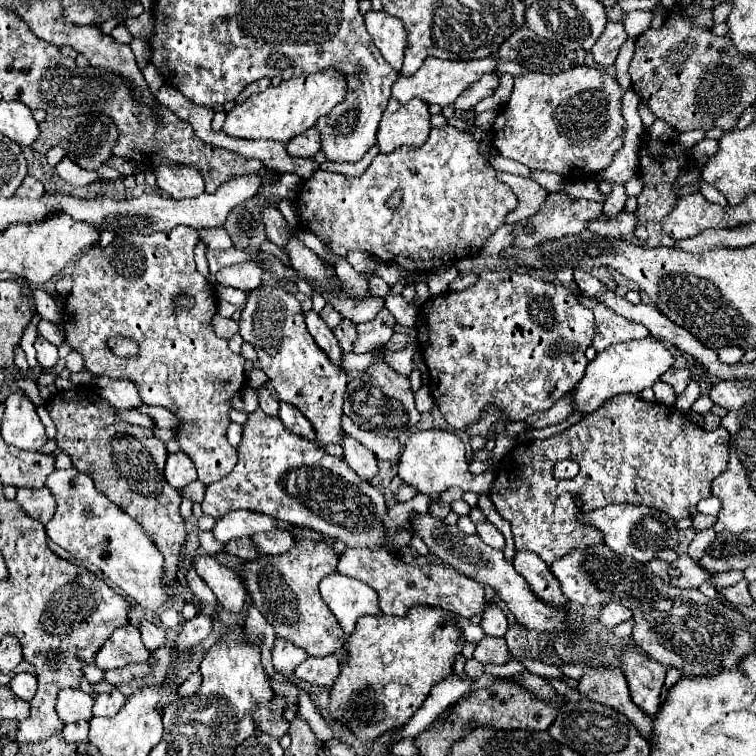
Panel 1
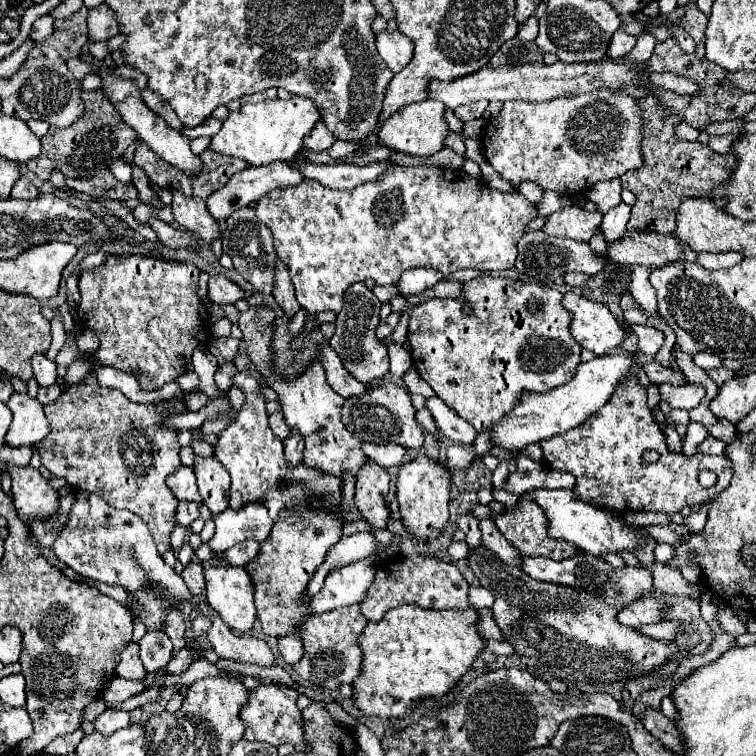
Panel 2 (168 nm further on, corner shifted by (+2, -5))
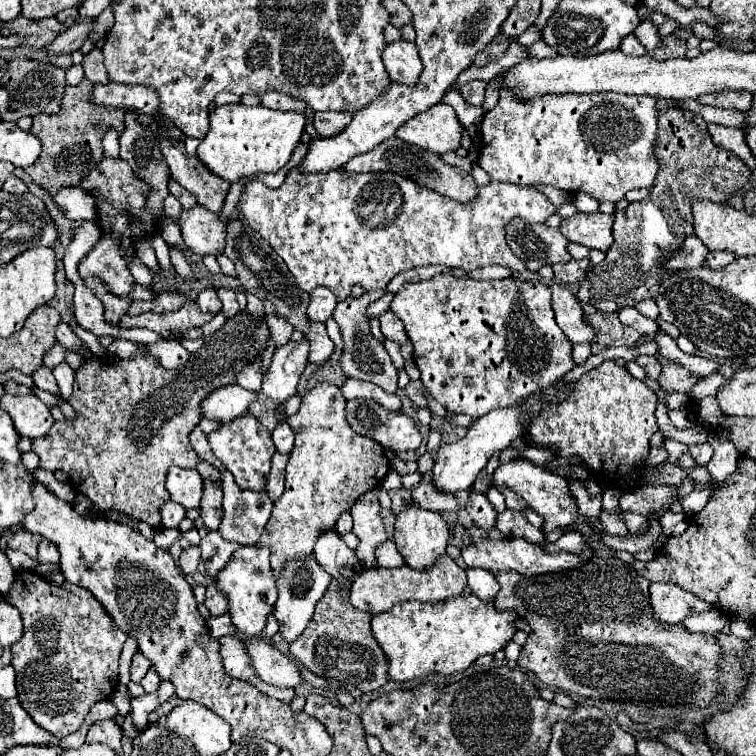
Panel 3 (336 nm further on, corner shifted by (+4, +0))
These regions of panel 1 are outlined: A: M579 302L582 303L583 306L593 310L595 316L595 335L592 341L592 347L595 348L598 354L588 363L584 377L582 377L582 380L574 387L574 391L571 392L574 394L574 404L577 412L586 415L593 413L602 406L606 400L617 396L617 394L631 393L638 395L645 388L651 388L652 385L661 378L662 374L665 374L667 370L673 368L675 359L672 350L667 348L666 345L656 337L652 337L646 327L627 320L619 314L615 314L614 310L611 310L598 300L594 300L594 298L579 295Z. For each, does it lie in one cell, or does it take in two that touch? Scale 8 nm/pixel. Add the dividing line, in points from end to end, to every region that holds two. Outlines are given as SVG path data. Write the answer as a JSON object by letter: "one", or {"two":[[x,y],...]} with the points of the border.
{"A":{"two":[[651,335],[614,343],[597,352]]}}

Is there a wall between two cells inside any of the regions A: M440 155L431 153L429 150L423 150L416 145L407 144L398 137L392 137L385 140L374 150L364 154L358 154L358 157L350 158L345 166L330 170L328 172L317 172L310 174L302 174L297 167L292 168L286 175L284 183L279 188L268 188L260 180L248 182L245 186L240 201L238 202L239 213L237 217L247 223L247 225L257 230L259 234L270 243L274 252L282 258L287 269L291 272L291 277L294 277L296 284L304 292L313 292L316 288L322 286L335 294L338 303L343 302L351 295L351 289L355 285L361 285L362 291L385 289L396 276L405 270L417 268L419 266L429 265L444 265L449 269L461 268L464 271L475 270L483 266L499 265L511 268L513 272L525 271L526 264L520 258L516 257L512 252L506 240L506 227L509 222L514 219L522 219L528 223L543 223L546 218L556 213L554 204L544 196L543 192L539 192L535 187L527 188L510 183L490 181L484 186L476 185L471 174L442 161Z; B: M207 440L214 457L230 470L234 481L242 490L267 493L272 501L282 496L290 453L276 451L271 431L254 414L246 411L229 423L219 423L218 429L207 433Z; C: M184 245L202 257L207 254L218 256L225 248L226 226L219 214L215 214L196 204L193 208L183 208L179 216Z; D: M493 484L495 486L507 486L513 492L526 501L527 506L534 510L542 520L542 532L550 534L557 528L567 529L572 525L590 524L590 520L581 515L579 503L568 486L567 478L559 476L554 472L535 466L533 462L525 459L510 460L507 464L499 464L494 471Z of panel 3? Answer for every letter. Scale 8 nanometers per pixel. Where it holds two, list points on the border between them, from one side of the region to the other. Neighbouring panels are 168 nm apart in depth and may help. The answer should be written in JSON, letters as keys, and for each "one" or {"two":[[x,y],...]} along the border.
{"A":{"two":[[341,169],[351,174],[373,171],[399,173],[463,202],[475,197],[478,187]]},"B":{"two":[[276,451],[270,458],[269,476],[266,483],[267,492]]},"C":"one","D":"one"}

